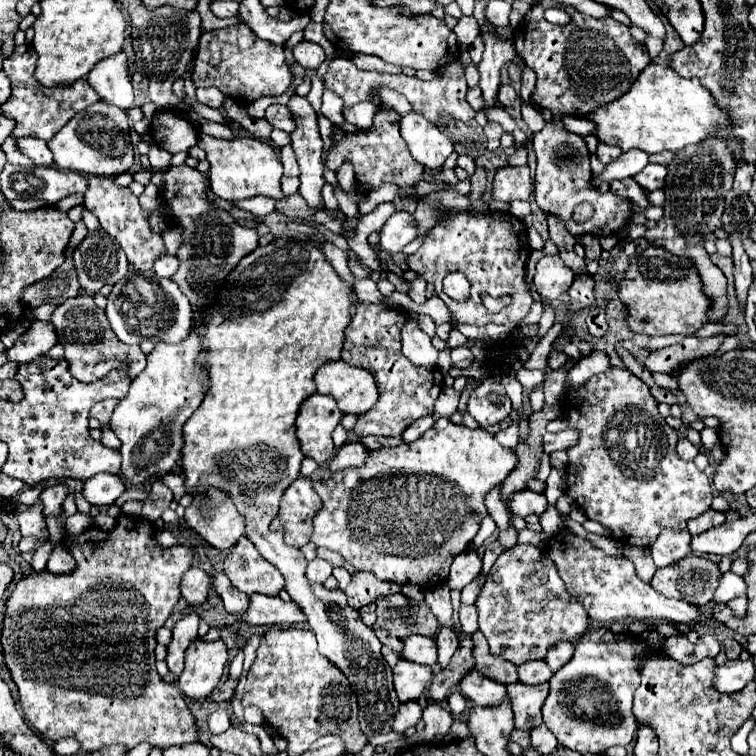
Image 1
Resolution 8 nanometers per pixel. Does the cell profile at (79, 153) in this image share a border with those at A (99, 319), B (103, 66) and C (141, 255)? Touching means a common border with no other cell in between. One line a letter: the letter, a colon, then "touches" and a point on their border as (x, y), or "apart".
A: apart
B: touches (113, 104)
C: touches (100, 176)

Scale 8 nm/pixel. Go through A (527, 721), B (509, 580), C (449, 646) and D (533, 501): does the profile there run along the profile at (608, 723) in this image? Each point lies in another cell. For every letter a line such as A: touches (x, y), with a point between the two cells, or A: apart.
A: touches (544, 702)
B: touches (582, 635)
C: apart
D: apart

